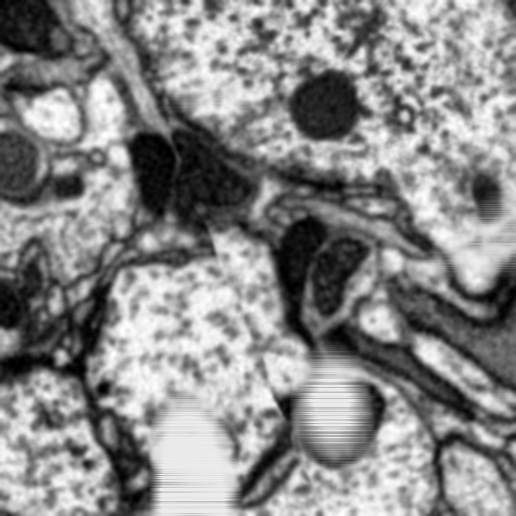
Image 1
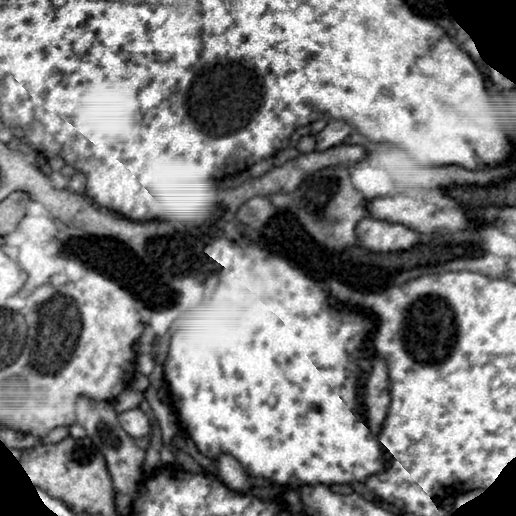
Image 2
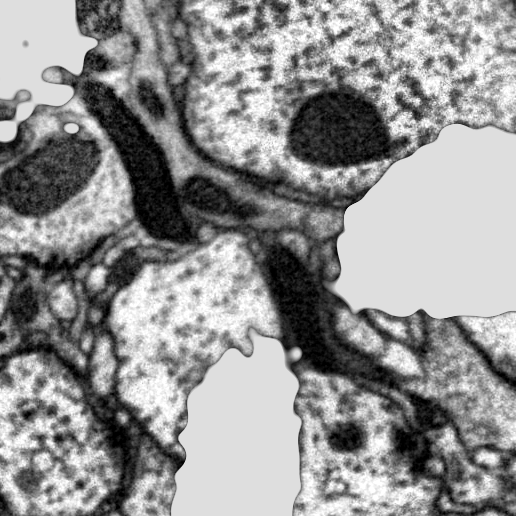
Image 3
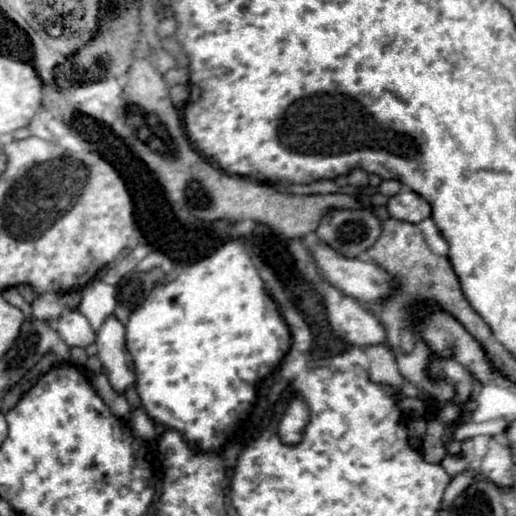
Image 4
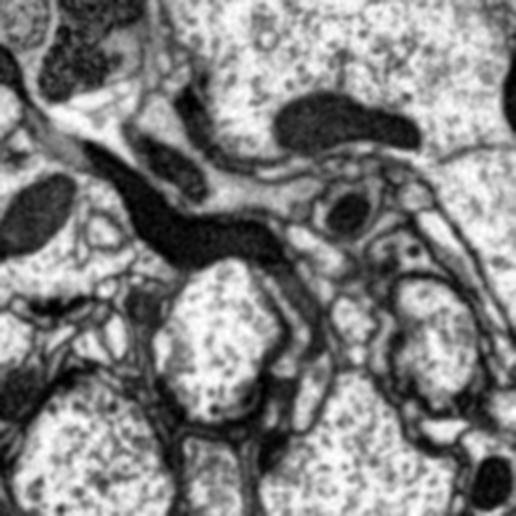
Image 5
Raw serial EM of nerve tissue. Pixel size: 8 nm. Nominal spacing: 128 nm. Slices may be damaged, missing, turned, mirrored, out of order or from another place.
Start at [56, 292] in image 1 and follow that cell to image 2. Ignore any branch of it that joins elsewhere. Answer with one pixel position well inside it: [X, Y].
[134, 421]

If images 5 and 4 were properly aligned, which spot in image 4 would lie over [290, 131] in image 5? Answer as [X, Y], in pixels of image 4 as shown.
[300, 134]

